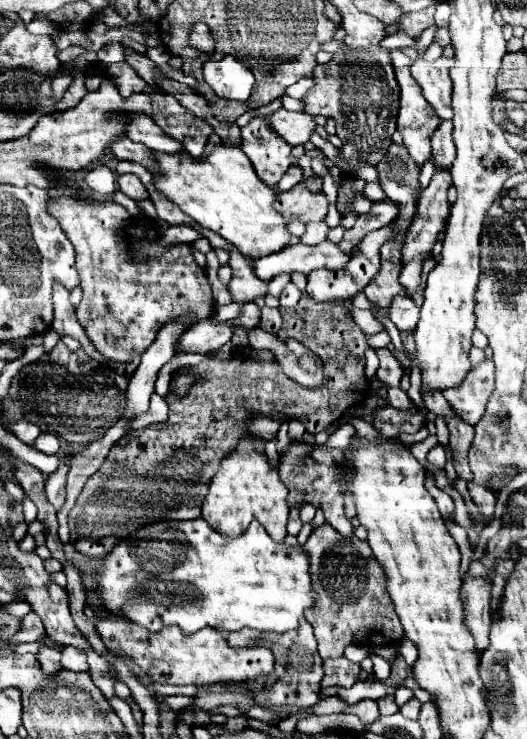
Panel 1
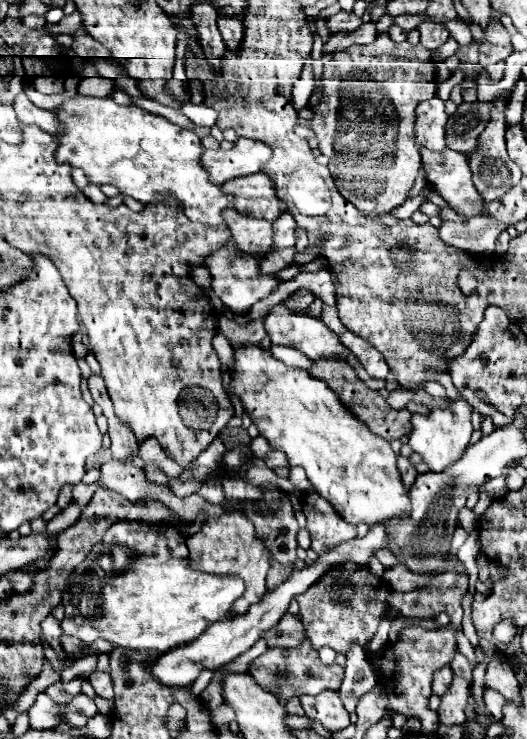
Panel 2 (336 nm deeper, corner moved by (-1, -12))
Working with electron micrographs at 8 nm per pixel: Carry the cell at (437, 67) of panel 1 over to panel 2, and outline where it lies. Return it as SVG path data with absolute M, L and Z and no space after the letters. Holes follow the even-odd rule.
M434 96L432 100L420 102L416 108L418 146L444 150L446 148L446 122L448 122L448 114L444 108L444 100Z

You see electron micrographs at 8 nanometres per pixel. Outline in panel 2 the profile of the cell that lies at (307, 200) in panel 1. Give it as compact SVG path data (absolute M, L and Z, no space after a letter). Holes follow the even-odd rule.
M234 208L224 210L224 220L232 232L236 248L246 254L268 252L274 244L274 230L268 220L252 218L248 214L236 212Z

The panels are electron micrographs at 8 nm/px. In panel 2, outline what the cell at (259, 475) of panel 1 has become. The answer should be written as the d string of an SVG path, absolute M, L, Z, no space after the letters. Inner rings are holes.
M232 510L224 512L224 516L218 516L216 520L208 520L200 532L188 536L186 544L190 550L190 562L196 570L212 574L238 574L246 582L246 592L240 596L238 604L234 604L232 614L244 614L252 604L262 600L266 592L266 574L272 564L268 550L264 548L264 540L256 536L256 528L244 512Z

